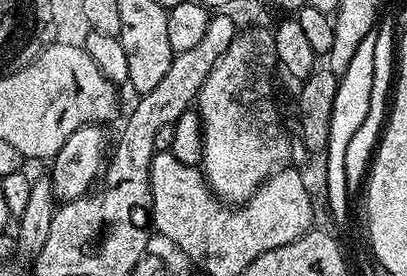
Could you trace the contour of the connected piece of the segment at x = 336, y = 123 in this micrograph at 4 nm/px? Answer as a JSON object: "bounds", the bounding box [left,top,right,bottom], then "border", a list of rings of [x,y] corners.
{"bounds":[324,30,375,223],"border":[[[375,30],[362,37],[362,45],[358,45],[354,57],[350,57],[350,65],[346,65],[346,73],[338,76],[338,94],[334,96],[334,113],[330,113],[330,141],[326,152],[328,159],[328,188],[324,195],[328,198],[328,211],[336,223],[344,223],[348,219],[348,198],[350,192],[346,185],[345,154],[354,133],[362,126],[366,113],[370,108],[370,91],[373,88],[373,56],[375,45]]]}

